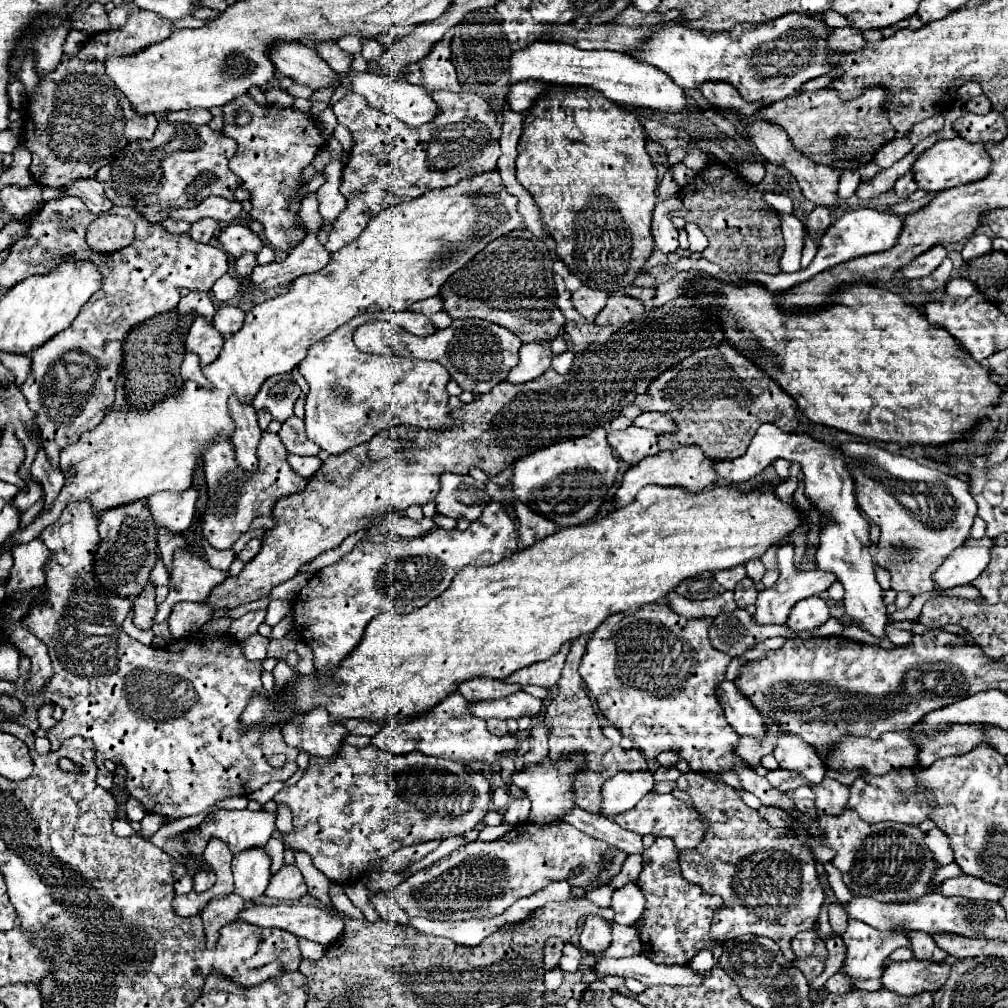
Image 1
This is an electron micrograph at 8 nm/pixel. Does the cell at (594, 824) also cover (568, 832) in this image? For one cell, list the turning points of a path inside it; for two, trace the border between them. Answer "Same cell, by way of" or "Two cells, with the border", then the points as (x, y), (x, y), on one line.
Two cells, with the border (563, 820), (581, 832), (587, 833), (600, 841), (605, 841), (612, 849), (617, 849), (618, 851)

